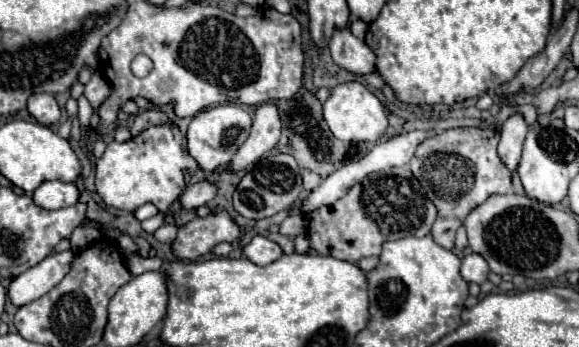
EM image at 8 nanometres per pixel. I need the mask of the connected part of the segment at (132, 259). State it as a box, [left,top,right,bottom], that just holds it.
[126,251,162,275]

